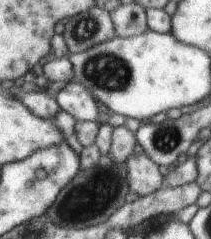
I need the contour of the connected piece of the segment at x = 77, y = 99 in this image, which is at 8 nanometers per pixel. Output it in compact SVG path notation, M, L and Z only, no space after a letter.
M75 81L67 84L54 97L60 109L67 111L76 121L101 121L104 116L103 107L94 95L86 87Z

